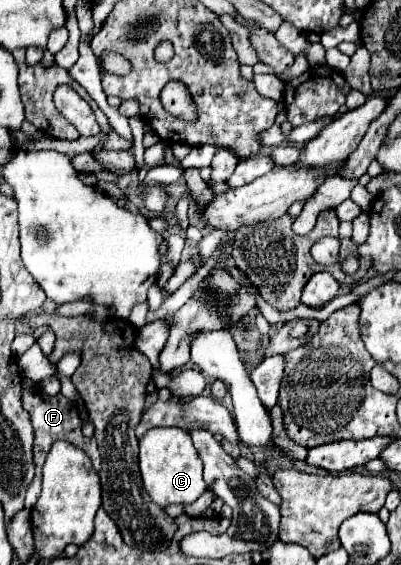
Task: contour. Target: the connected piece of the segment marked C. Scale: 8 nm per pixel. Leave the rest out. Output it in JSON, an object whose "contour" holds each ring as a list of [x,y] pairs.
{"contour":[[[181,428],[149,430],[149,434],[139,440],[139,468],[145,490],[161,508],[171,504],[191,504],[207,490],[203,482],[203,462],[191,442],[191,436]]]}

